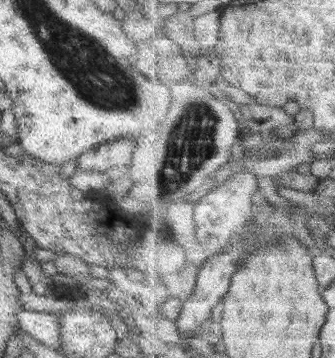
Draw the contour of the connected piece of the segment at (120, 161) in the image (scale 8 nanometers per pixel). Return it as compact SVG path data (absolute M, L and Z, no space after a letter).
M126 138L97 146L76 158L75 170L106 172L106 169L128 165L136 145L135 139Z

